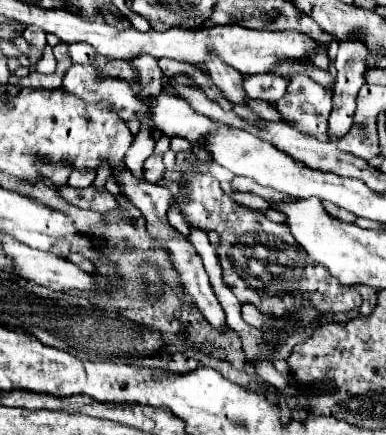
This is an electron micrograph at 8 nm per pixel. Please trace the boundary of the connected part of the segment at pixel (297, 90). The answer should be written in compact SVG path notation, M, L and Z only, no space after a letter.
M294 73L284 97L276 101L276 107L300 133L330 141L328 115L332 107L332 91L328 87L318 85L308 75Z

